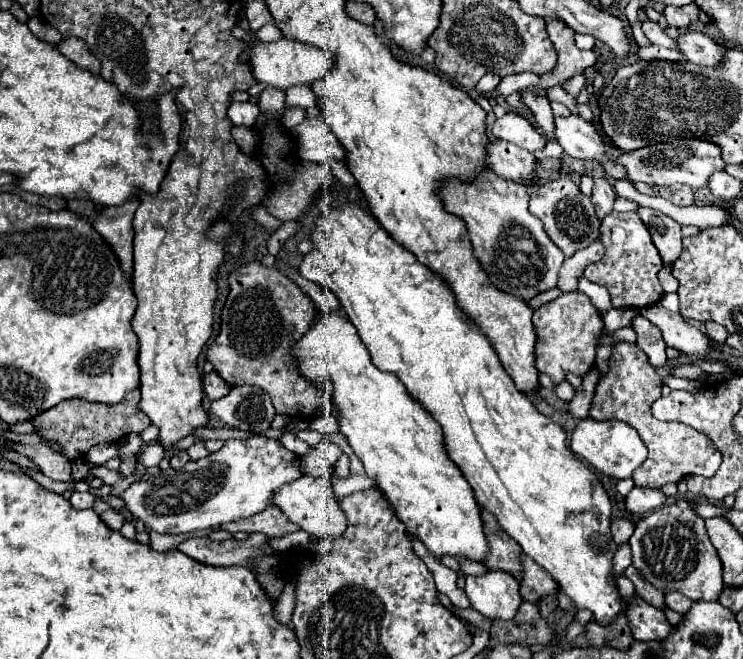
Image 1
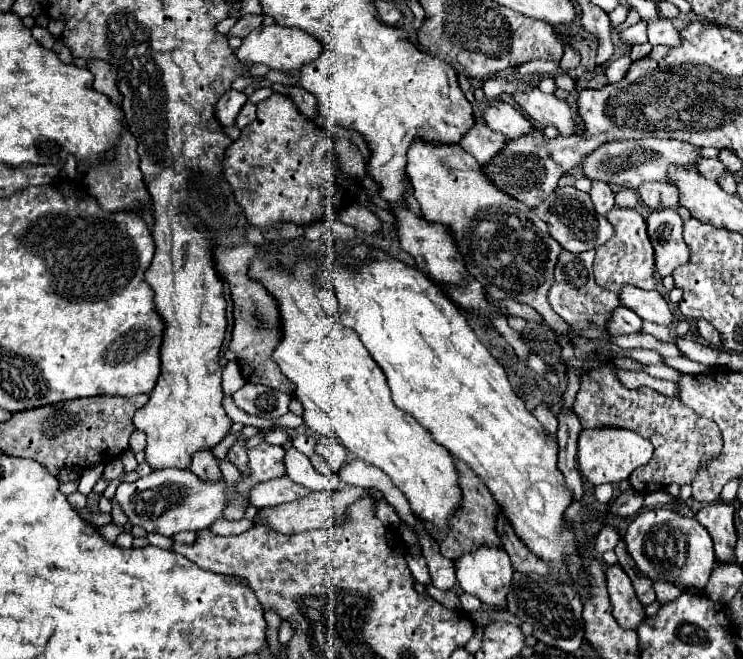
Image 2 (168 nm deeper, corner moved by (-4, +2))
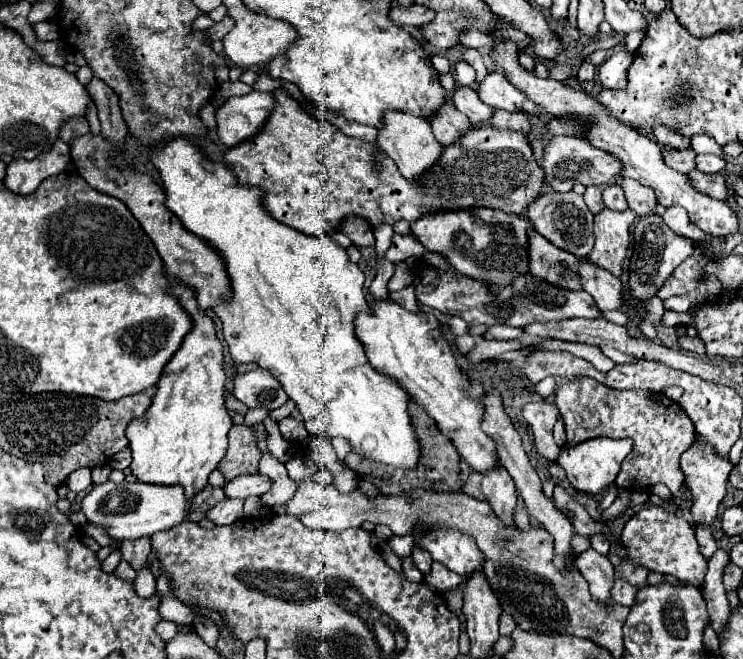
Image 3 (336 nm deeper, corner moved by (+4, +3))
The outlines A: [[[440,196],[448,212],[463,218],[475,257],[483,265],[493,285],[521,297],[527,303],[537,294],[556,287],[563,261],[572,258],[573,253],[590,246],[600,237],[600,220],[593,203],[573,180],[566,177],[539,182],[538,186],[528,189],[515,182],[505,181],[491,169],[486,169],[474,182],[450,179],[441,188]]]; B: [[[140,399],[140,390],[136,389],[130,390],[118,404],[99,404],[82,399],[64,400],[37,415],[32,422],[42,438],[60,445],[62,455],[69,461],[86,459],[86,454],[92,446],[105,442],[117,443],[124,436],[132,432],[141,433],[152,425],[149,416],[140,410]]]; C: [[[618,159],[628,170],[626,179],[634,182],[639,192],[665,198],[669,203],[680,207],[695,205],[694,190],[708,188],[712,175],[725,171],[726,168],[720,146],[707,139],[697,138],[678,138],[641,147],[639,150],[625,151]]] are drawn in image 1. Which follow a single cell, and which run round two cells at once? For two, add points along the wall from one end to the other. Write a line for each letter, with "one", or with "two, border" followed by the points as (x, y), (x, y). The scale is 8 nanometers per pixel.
A: two, border (528, 189), (530, 197), (528, 209), (539, 220), (546, 235), (565, 258)
B: one
C: two, border (634, 183), (639, 180), (652, 185), (680, 183), (694, 189)

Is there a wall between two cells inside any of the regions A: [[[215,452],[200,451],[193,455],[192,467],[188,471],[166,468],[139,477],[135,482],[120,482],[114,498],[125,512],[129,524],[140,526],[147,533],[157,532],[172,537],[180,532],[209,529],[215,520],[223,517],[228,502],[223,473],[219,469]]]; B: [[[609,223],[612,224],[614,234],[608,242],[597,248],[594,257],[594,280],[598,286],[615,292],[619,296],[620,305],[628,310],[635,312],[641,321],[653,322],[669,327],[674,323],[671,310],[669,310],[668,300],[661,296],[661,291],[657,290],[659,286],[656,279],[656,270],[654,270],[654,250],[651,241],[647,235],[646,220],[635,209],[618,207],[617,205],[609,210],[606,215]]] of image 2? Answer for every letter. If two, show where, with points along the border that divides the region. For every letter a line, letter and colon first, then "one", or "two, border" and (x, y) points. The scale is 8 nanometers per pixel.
A: two, border (189, 471), (192, 471), (204, 481), (223, 481)
B: two, border (656, 288), (642, 289), (631, 283), (626, 283), (618, 291), (618, 295)

